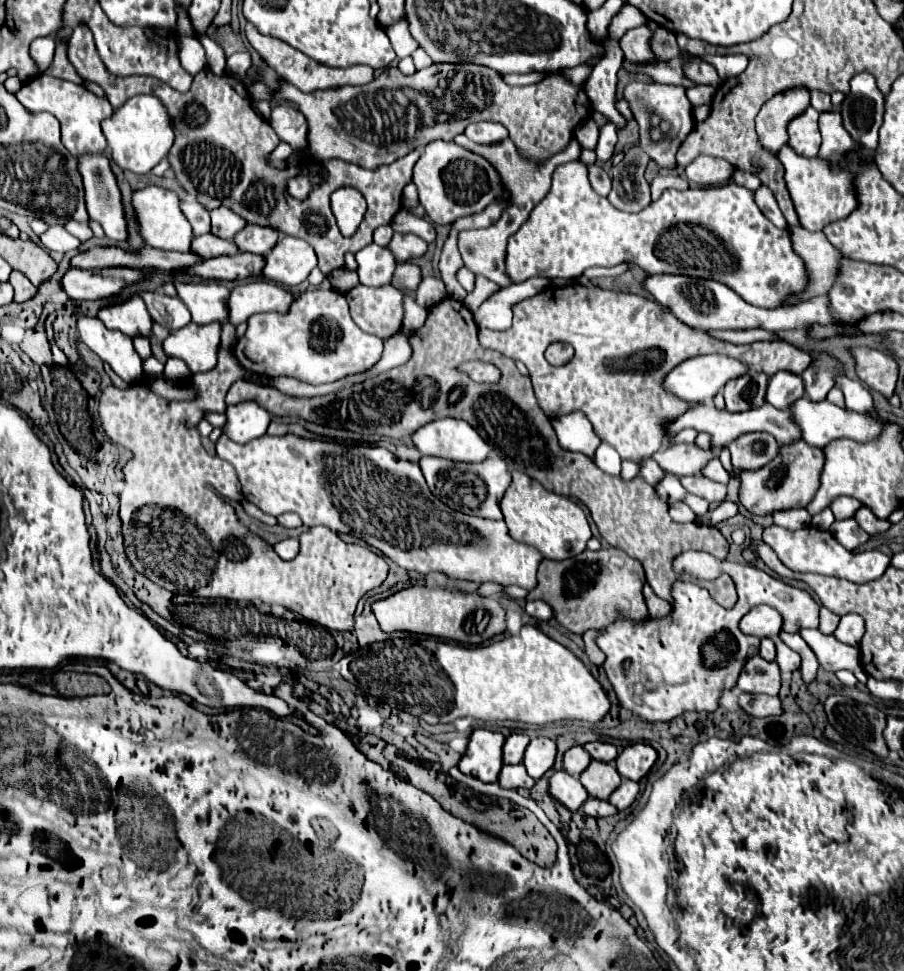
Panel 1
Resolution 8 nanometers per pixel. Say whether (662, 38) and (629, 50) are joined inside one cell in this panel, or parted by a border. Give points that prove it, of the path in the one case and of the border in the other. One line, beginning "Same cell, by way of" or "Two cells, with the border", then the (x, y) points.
Two cells, with the border (658, 28), (653, 34), (651, 45), (659, 61)

